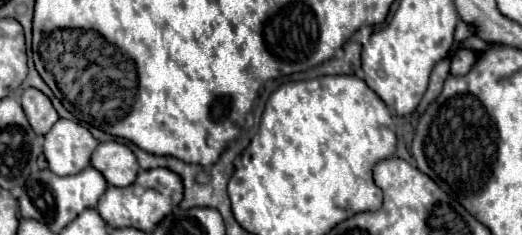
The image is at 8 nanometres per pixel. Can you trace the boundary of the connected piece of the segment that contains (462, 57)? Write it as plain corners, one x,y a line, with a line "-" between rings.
460,48
458,54
452,58
450,62
450,74
452,76
464,76
470,72
470,68
474,66
478,54
474,50
468,50
468,48

